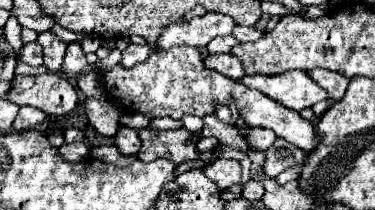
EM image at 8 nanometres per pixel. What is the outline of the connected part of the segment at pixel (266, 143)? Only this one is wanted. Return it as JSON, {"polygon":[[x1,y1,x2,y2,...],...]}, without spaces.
{"polygon":[[252,127,248,131,248,143,258,149,258,151,264,151,264,149,270,149,270,145,274,145,276,141,276,133,272,133,272,129,262,129,262,127]]}

